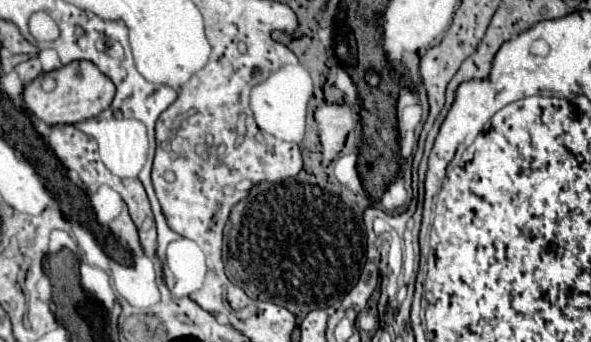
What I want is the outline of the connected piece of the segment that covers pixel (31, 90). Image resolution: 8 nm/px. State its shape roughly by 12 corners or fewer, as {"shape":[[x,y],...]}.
{"shape":[[73,61],[23,101],[47,125],[97,117],[115,85],[91,61]]}

